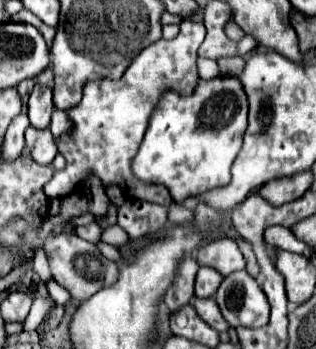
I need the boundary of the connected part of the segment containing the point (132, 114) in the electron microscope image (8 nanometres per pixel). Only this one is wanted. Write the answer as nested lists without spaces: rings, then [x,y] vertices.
[[[189,18],[181,20],[181,32],[173,40],[157,40],[155,44],[141,50],[141,54],[131,62],[119,80],[97,80],[87,82],[83,88],[83,100],[67,110],[67,116],[73,124],[71,132],[59,136],[57,148],[67,160],[67,166],[61,172],[55,172],[51,182],[45,186],[49,198],[65,198],[71,192],[77,192],[85,180],[97,176],[107,188],[111,184],[125,190],[133,200],[155,202],[169,206],[173,202],[169,190],[159,184],[147,184],[135,178],[131,170],[131,160],[135,158],[143,134],[147,130],[149,116],[157,108],[161,90],[177,90],[179,94],[193,94],[193,86],[199,82],[197,74],[197,50],[205,40],[205,26]]]

